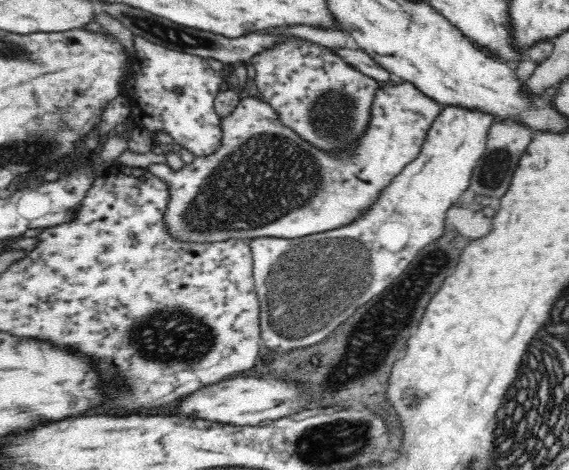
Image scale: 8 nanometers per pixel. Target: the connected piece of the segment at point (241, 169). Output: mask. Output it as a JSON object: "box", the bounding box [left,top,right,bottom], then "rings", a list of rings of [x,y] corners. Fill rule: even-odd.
{"box":[148,80,443,242],"rings":[[[394,80],[389,83],[383,83],[378,91],[376,91],[374,99],[372,100],[369,111],[370,121],[368,121],[366,128],[363,129],[362,135],[359,135],[356,141],[347,148],[324,150],[316,147],[316,145],[306,143],[302,136],[299,136],[296,131],[292,130],[288,125],[285,125],[282,122],[280,113],[272,107],[272,104],[258,97],[242,98],[233,114],[223,119],[222,143],[220,149],[218,149],[214,155],[200,157],[200,159],[196,157],[194,162],[192,164],[186,164],[187,166],[181,172],[174,172],[167,164],[150,164],[148,170],[160,177],[161,180],[166,181],[170,187],[170,203],[168,203],[166,215],[164,215],[164,222],[168,224],[170,232],[172,232],[176,238],[184,241],[211,242],[224,241],[232,238],[249,240],[255,237],[274,236],[288,241],[289,239],[332,231],[332,229],[340,229],[340,227],[350,225],[350,223],[358,221],[360,217],[364,217],[364,215],[370,211],[370,207],[380,199],[382,193],[389,187],[390,183],[392,183],[392,179],[399,173],[402,173],[402,169],[420,155],[426,135],[428,135],[428,131],[432,128],[434,121],[439,119],[439,116],[442,114],[442,109],[443,107],[440,104],[426,97],[410,82]]]}

